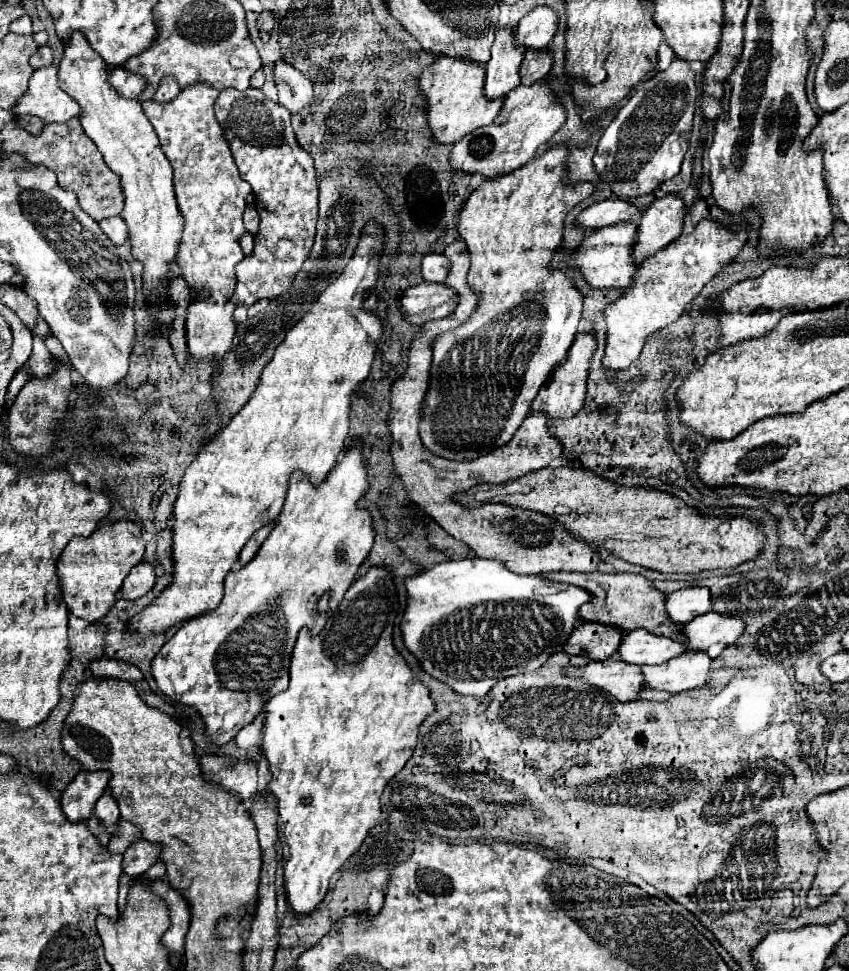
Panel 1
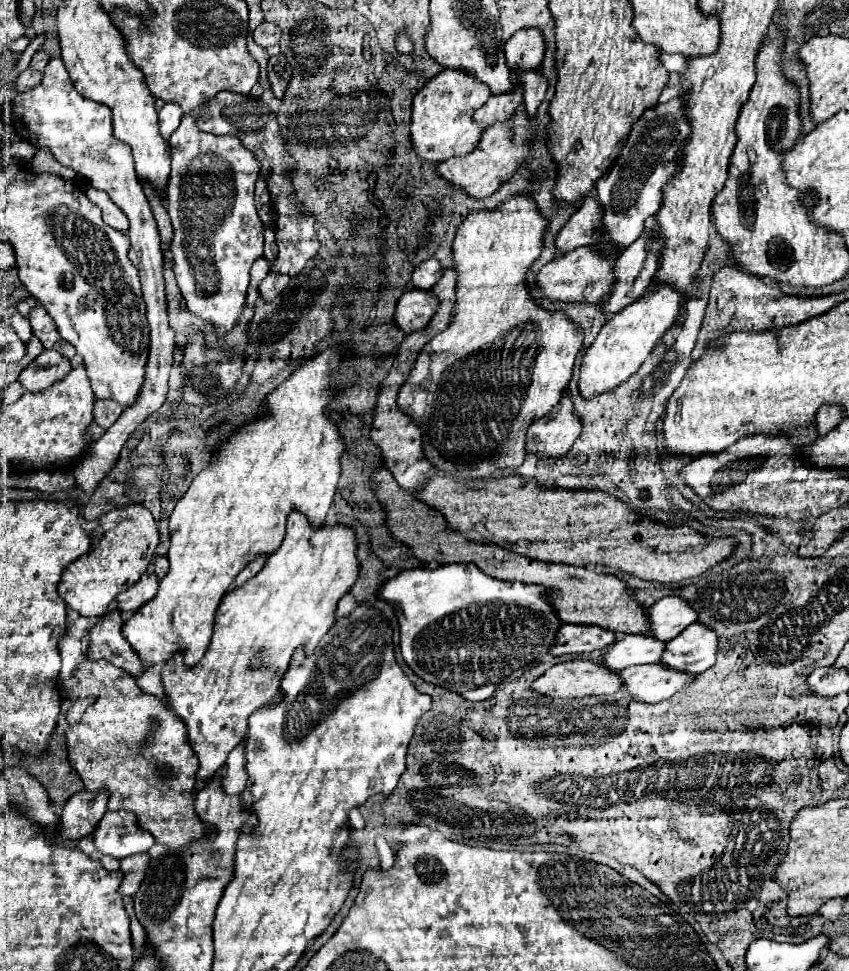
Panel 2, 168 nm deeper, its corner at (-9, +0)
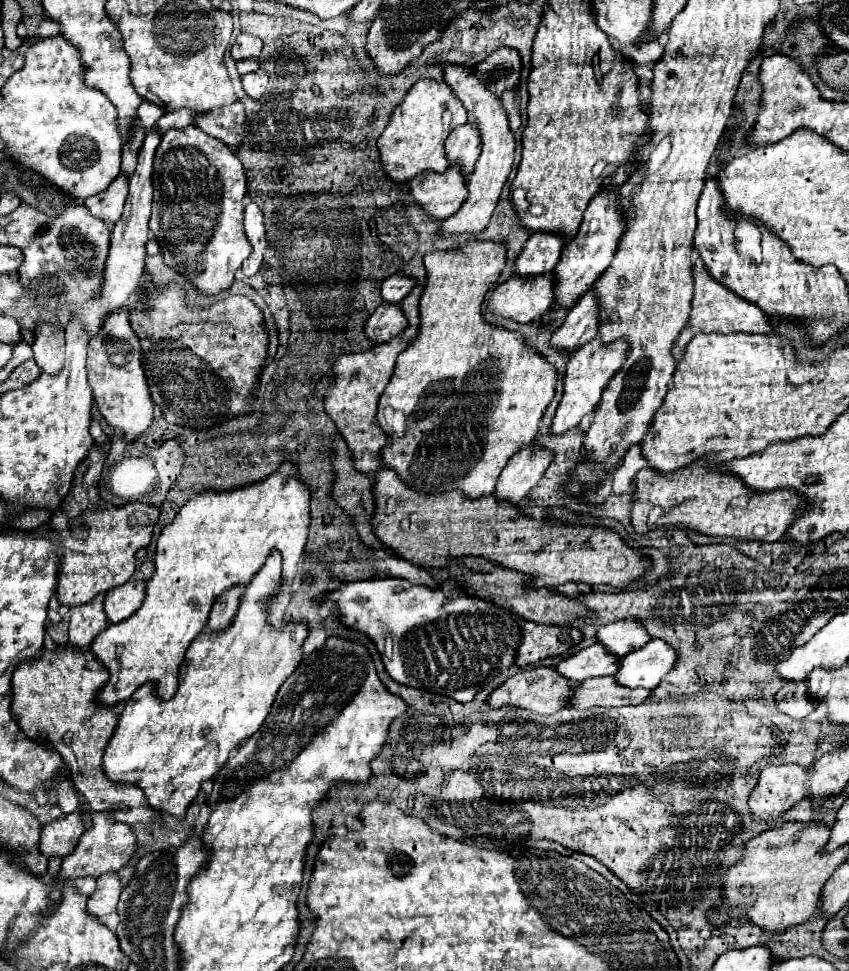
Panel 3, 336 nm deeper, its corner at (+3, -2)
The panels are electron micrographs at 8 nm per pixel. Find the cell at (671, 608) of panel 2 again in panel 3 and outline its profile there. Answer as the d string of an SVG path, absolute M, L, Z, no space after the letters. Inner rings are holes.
M621 620L607 626L599 626L595 638L597 644L601 644L607 652L615 656L625 656L627 652L641 648L651 640L647 630L637 620Z

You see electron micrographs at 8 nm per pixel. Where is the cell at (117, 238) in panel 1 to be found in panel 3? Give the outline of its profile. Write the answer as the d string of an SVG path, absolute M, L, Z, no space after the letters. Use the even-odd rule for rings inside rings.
M119 172L119 176L115 178L115 182L109 184L107 190L89 196L85 200L85 206L89 208L89 212L97 218L101 218L107 224L115 224L115 220L119 220L119 216L123 214L123 206L125 206L125 198L127 198L127 186L129 186L129 178Z

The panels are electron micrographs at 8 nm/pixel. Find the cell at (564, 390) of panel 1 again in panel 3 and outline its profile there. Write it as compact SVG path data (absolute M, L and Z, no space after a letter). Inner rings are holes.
M537 444L523 448L509 460L505 470L501 472L493 496L499 502L517 504L539 482L551 462L553 452L547 452Z

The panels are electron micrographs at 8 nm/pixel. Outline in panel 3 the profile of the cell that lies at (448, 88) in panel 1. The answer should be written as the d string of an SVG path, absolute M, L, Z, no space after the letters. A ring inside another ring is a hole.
M417 80L409 88L409 92L405 94L403 102L393 110L391 120L389 120L385 132L379 136L379 142L377 142L377 148L381 154L381 166L387 174L387 178L391 178L393 182L409 182L411 178L415 178L417 174L427 172L427 170L443 174L449 168L443 142L453 128L457 128L465 122L467 122L467 112L463 108L461 100L451 92L451 88L443 80Z

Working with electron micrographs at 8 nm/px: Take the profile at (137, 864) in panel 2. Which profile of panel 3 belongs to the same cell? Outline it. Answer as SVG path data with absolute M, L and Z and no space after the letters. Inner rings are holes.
M103 874L97 878L97 890L89 896L85 912L101 918L105 914L115 912L115 906L119 902L121 894L121 880L117 874Z

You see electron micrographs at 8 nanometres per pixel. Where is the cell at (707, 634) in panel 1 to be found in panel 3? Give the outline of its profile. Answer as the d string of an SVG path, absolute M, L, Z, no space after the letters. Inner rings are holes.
M649 640L643 648L619 658L615 682L625 688L655 688L675 666L675 650L663 640Z

